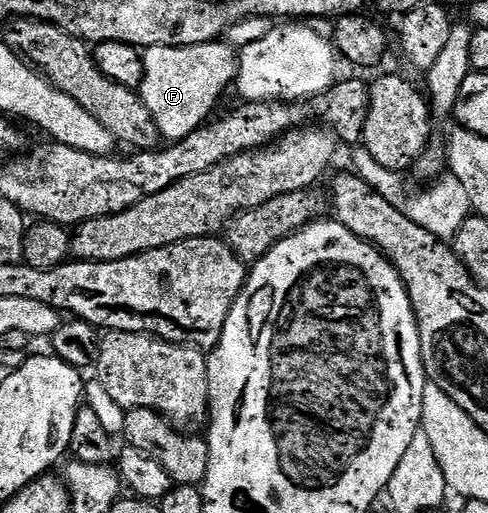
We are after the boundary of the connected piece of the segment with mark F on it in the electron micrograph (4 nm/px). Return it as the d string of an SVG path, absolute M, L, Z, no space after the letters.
M227 41L207 42L197 46L149 46L143 51L144 79L138 91L141 100L150 108L150 114L158 124L165 139L175 140L190 136L190 132L200 129L209 121L212 109L220 102L224 89L236 80L236 69L240 66L238 50Z

